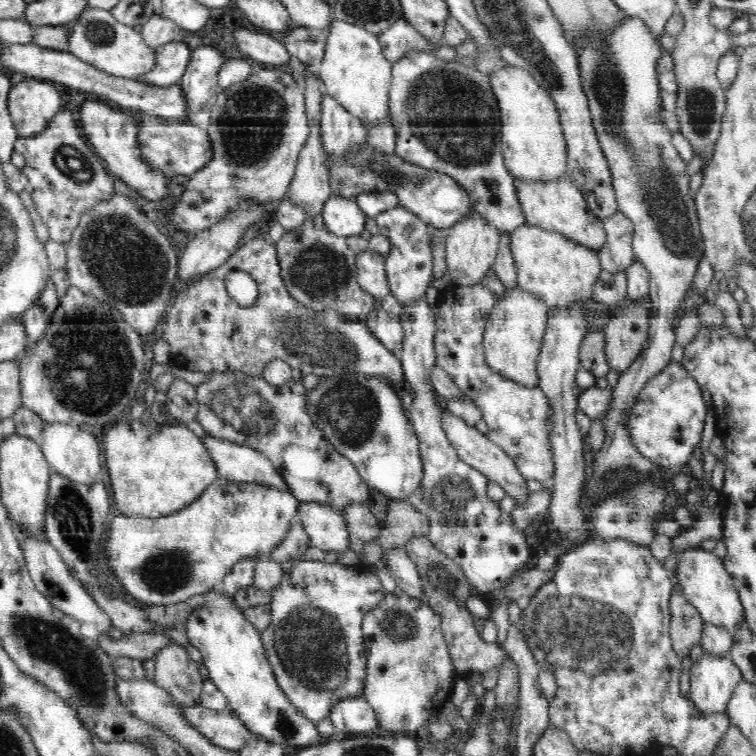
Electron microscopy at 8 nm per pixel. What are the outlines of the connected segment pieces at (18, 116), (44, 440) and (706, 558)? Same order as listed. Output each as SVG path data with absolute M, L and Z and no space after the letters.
M20 77L20 84L17 84L16 81L16 86L15 83L12 87L12 90L9 90L9 96L8 96L8 111L10 114L10 117L12 118L14 127L16 129L16 131L18 132L18 136L19 138L29 138L35 135L40 134L40 132L43 132L45 130L45 128L48 128L48 124L51 122L51 119L56 116L58 111L62 110L62 102L60 102L60 94L58 94L58 90L56 90L56 88L54 88L54 86L52 86L52 84L48 84L48 82L40 82L40 80L35 79L35 80L28 80L28 82L21 82L21 77Z
M44 422L39 436L39 445L52 470L66 475L72 481L91 485L92 482L96 482L102 476L100 446L94 440L94 436L88 434L83 426L78 427L71 423Z
M700 546L678 550L673 577L680 583L680 590L688 605L696 609L704 623L724 627L731 635L744 628L744 608L723 559L713 552L702 550Z

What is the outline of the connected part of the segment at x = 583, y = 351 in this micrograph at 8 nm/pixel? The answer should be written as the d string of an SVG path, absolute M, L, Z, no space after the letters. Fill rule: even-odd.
M597 331L587 334L582 344L580 344L579 361L581 366L594 373L597 378L606 377L610 372L610 365L604 353L604 342L606 335L603 331Z

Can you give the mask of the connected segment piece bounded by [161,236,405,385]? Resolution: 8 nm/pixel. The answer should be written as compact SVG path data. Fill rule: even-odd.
M267 236L250 239L236 250L224 265L212 270L212 273L199 274L190 281L178 284L162 321L164 331L161 338L169 344L172 364L190 372L227 371L254 378L261 376L264 368L278 358L280 362L287 362L291 366L291 379L297 382L303 378L312 378L312 374L319 375L321 379L328 375L347 372L382 376L388 378L393 385L405 378L400 360L371 333L365 322L350 321L334 309L312 310L312 307L292 297L281 279L275 245ZM232 270L246 272L256 281L258 296L252 306L240 306L227 293L225 280Z

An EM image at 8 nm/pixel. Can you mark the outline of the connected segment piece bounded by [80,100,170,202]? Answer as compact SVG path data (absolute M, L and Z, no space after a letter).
M88 102L80 110L82 119L82 129L88 142L96 149L96 152L102 159L108 163L107 170L110 170L114 176L124 181L127 186L140 192L140 196L160 202L168 196L170 192L170 182L160 170L152 170L144 162L144 154L139 143L139 124L130 115L123 114L122 111L112 110L110 106L100 102Z

